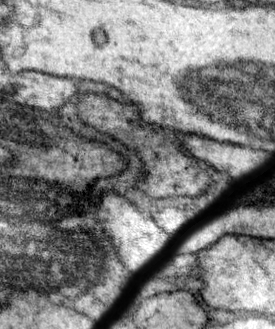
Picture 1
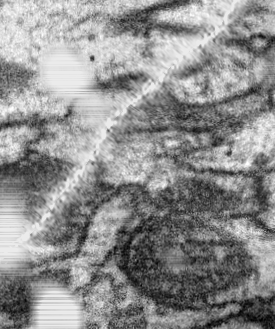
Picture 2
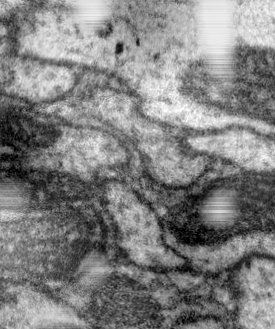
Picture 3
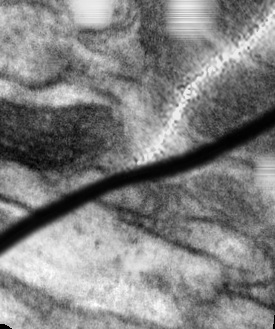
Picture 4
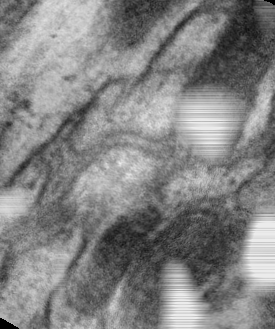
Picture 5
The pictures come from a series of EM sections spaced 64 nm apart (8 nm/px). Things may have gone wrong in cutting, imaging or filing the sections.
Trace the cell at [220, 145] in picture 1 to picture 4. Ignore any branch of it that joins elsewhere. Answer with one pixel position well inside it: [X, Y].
[15, 180]

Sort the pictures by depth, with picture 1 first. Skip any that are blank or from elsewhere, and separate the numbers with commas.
1, 3, 4, 5, 2

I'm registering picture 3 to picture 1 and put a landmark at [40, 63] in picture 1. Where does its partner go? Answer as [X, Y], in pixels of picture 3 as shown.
[37, 50]

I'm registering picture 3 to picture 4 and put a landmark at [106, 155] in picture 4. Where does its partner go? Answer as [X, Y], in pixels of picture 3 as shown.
[178, 199]

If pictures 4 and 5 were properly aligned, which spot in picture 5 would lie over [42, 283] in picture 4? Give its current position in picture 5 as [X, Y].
[24, 29]

